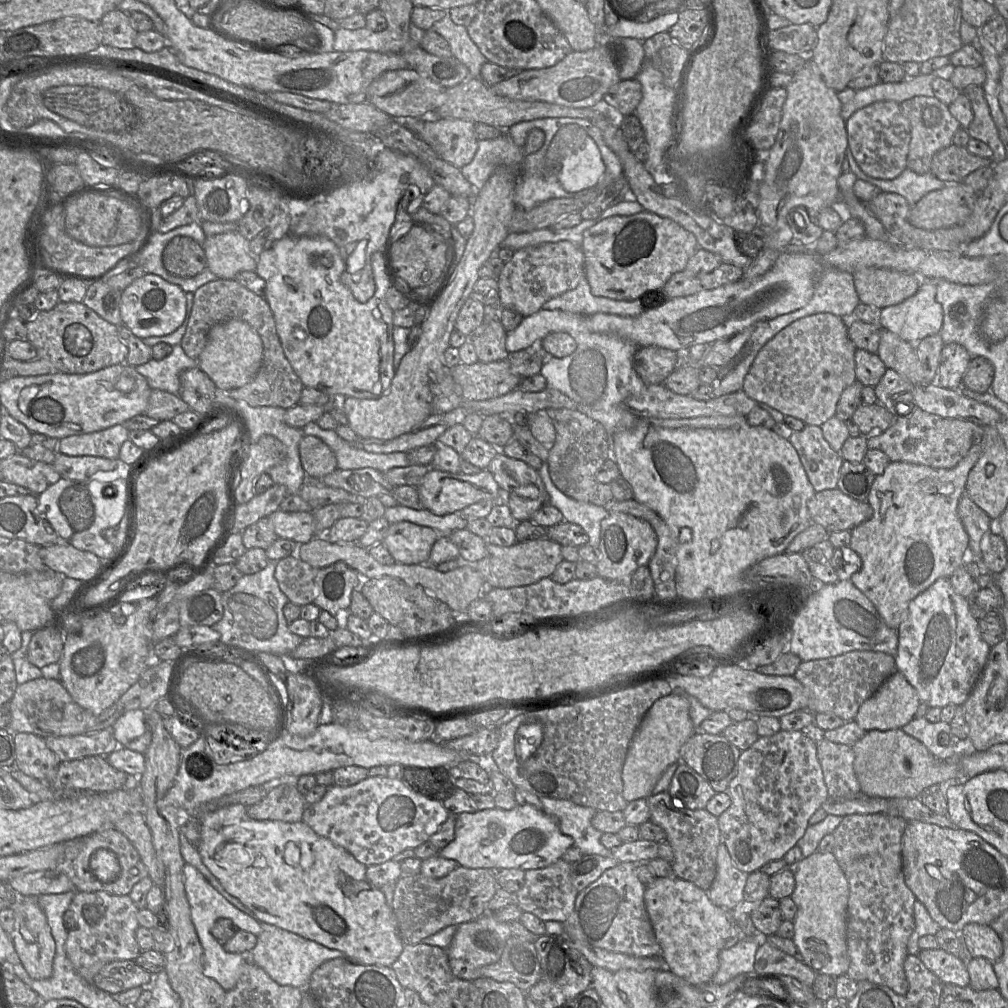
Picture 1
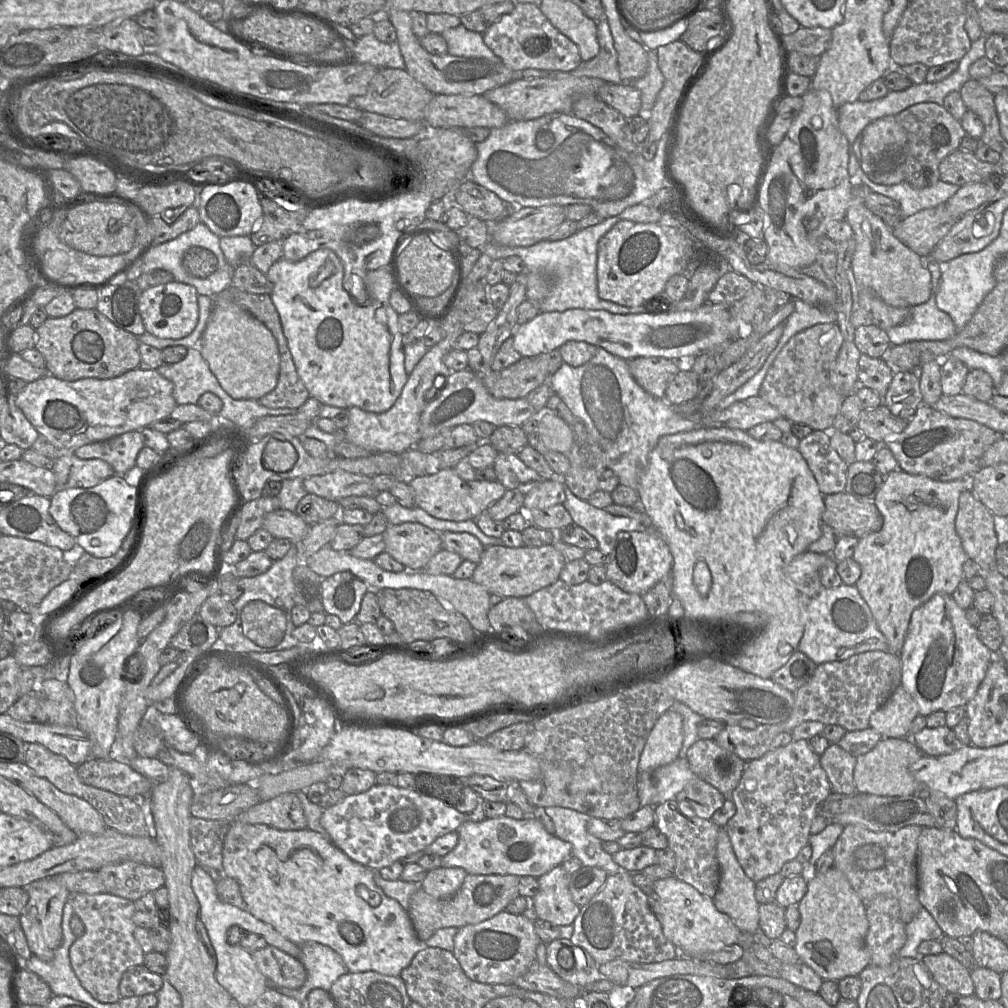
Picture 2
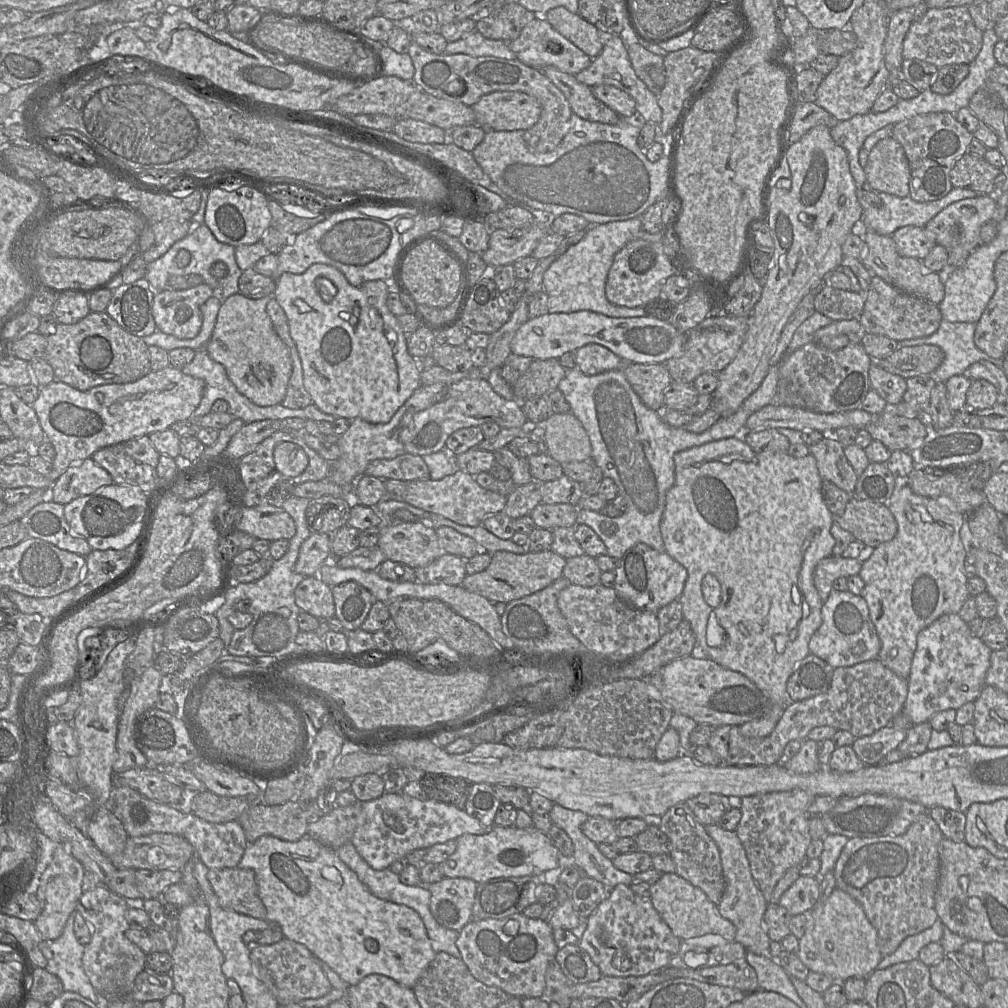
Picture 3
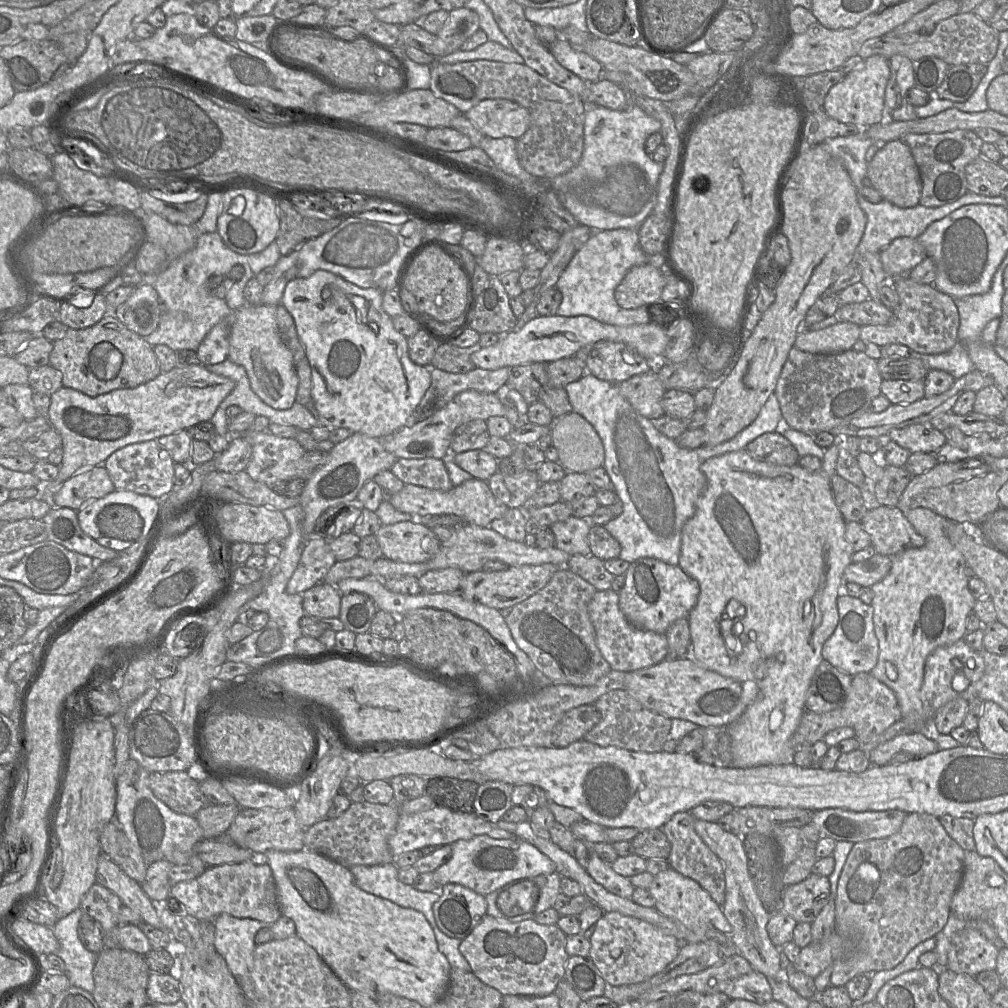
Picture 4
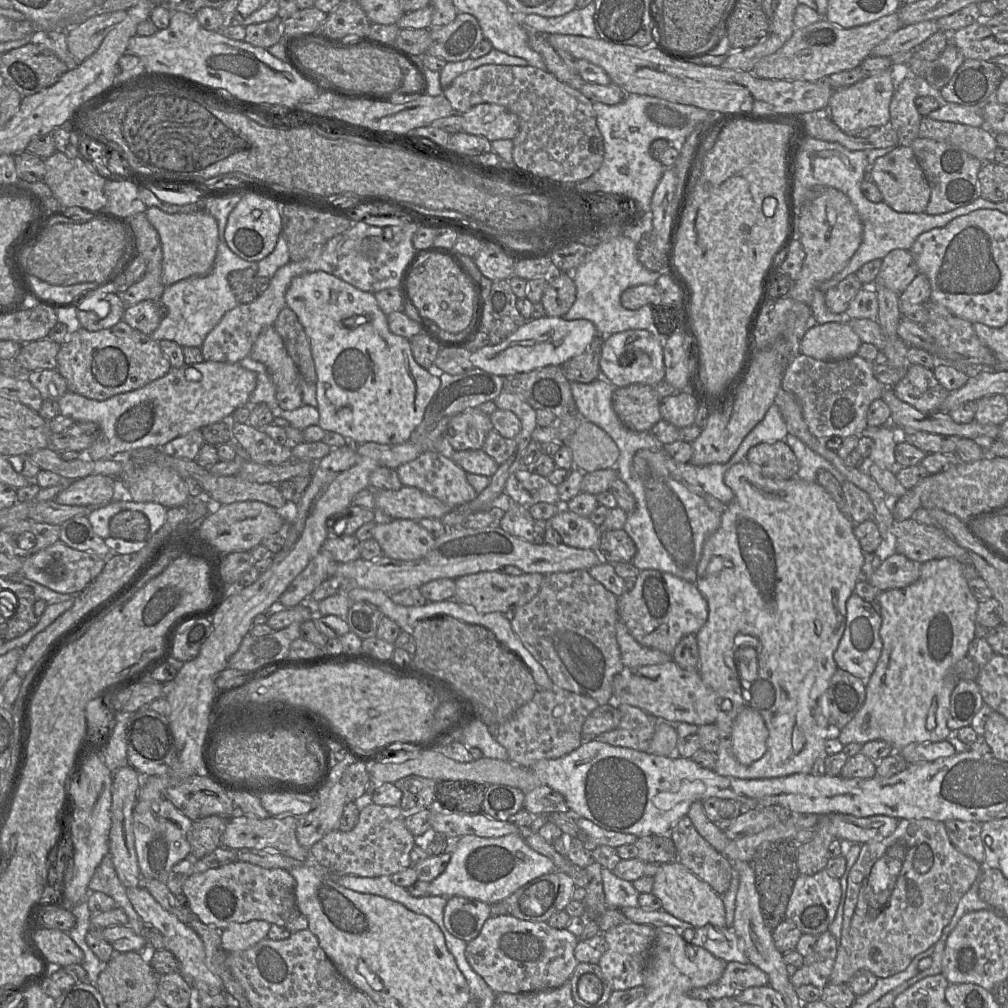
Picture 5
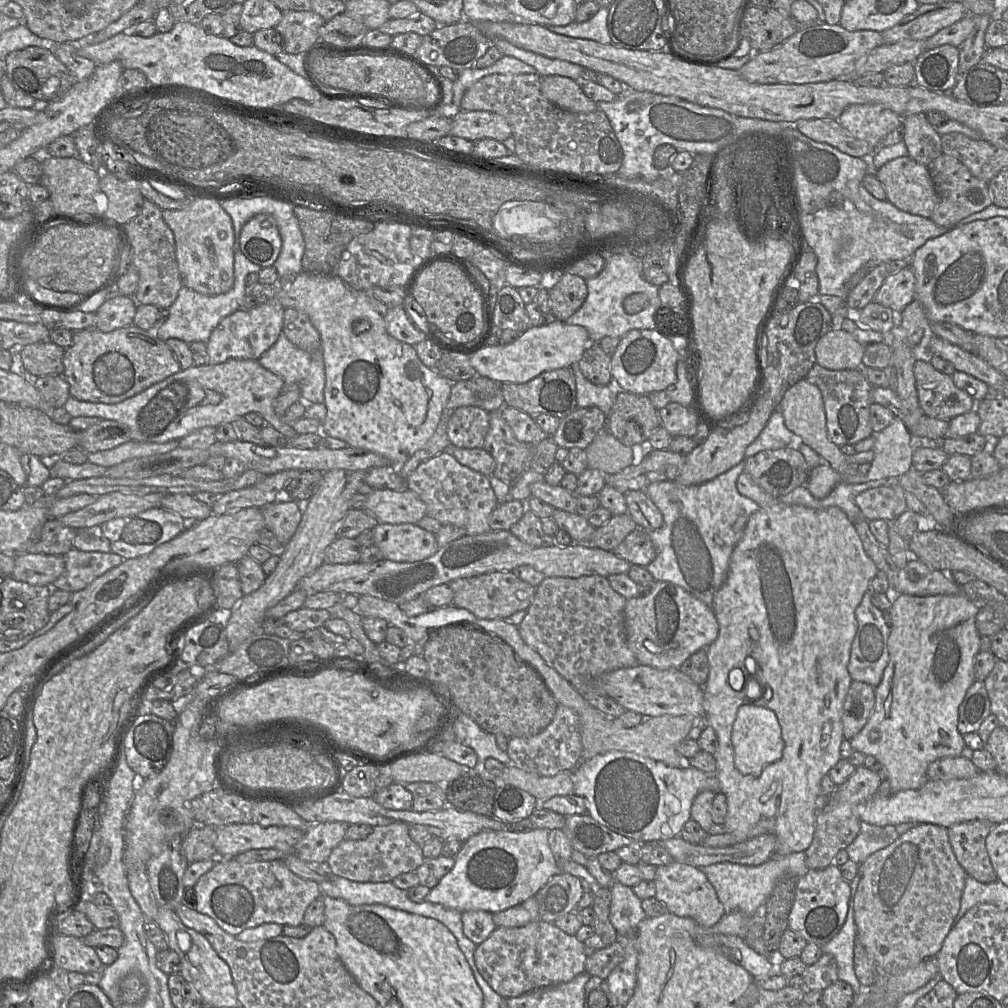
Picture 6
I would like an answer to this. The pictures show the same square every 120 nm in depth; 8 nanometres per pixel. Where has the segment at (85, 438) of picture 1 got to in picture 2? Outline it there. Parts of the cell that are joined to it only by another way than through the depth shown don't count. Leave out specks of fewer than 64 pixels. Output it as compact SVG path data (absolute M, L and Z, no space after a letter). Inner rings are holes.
M131 431L105 441L86 444L73 453L80 459L101 459L114 469L117 476L124 476L136 466L140 450L145 447L141 431Z

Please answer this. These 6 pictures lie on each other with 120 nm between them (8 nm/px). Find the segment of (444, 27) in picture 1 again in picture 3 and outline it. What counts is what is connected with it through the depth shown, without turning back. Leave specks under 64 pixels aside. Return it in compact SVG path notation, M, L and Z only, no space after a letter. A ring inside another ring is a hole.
M478 31L459 40L448 42L446 54L466 54L472 57L494 56L503 59L517 59L507 42L484 37Z

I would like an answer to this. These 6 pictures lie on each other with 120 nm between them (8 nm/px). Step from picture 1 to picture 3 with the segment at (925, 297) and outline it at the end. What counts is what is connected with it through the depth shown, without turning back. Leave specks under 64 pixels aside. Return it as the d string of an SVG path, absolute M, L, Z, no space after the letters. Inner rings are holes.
M943 319L939 328L930 336L903 340L899 347L932 344L944 352L944 360L933 372L936 381L946 383L955 375L966 374L974 363L989 361L1003 368L1003 359L995 359L977 348L974 343L976 324L969 322L949 322Z

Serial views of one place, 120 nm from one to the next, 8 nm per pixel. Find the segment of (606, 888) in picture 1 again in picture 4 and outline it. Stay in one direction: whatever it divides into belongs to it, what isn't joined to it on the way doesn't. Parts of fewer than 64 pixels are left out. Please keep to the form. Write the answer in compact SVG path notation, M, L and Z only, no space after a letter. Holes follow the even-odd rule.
M604 912L589 938L589 957L611 986L643 982L662 971L677 956L681 941L654 925L619 912Z

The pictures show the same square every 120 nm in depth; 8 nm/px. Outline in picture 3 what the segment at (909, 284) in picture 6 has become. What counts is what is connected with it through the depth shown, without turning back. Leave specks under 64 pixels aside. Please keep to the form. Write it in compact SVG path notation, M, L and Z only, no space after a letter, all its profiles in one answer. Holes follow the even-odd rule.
M904 226L897 229L891 237L901 256L912 257L921 261L937 245L935 240L928 236L925 227Z

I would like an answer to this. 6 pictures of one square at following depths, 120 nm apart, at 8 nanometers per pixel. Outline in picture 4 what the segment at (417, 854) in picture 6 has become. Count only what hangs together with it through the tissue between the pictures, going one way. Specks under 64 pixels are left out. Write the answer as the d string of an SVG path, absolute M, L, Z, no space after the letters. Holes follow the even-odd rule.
M367 801L352 803L339 817L323 819L304 834L304 846L349 868L354 865L380 865L394 861L389 838L394 834L400 817L400 806Z

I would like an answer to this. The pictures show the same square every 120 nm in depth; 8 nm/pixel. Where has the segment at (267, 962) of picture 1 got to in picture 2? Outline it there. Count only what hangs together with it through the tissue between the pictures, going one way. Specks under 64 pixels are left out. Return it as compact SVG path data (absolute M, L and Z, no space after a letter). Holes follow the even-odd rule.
M308 942L300 946L300 950L300 962L307 972L304 985L298 989L275 988L304 1005L311 990L320 988L329 992L333 983L348 969L342 957L329 946Z

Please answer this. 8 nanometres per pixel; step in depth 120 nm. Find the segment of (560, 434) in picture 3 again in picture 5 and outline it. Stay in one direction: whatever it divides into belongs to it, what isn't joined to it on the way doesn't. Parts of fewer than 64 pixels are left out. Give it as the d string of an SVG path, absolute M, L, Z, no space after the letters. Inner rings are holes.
M585 419L562 445L570 448L574 468L584 473L614 468L620 454L611 436Z

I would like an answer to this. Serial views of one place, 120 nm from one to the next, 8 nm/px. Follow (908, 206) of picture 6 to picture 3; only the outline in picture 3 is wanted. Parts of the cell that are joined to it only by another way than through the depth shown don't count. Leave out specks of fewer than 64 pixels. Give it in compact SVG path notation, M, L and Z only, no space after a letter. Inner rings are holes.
M894 138L879 141L871 149L864 167L874 191L897 197L910 195L910 165L902 145Z

